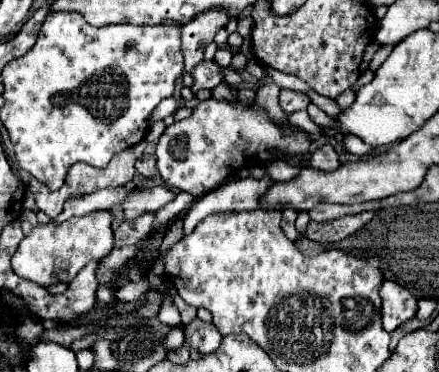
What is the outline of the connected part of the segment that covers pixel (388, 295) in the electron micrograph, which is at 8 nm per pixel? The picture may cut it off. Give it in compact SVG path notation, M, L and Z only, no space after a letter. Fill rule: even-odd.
M384 281L380 287L382 297L382 329L392 333L402 323L416 315L416 297L394 281Z

